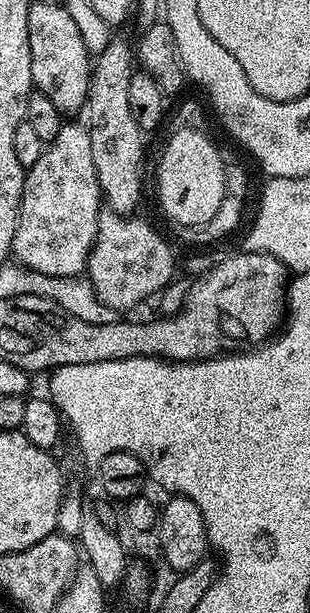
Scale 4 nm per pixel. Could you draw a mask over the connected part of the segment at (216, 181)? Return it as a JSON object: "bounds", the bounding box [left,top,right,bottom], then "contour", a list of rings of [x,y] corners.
{"bounds":[157,130,226,227],"contour":[[[179,130],[172,134],[161,153],[161,162],[157,165],[157,197],[161,200],[161,209],[178,227],[196,226],[208,223],[223,203],[225,191],[226,162],[221,162],[221,153],[213,146],[208,132],[199,130]]]}

